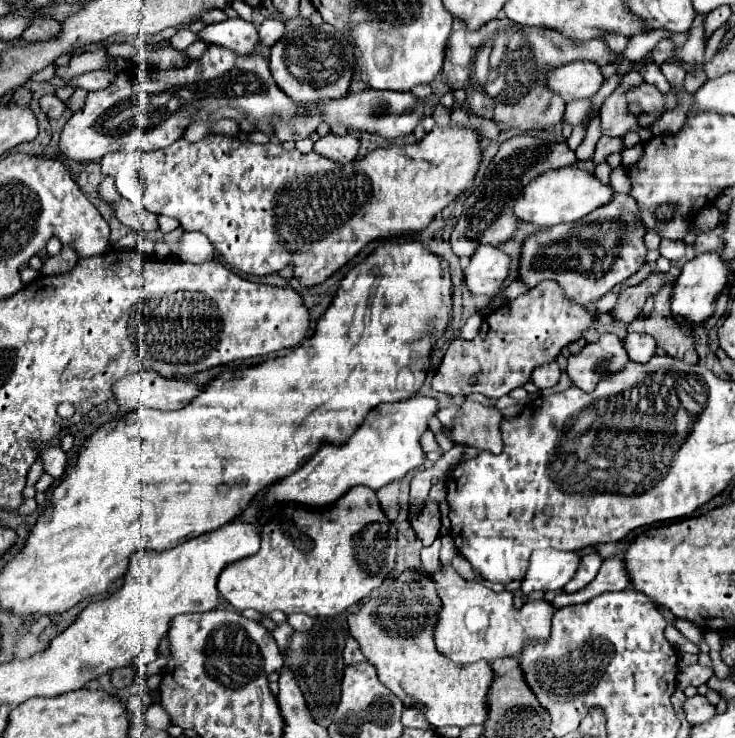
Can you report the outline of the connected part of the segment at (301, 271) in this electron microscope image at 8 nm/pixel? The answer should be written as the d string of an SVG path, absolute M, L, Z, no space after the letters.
M435 126L425 138L417 144L405 144L405 146L389 146L389 148L377 148L369 152L363 158L357 158L349 164L333 164L333 160L325 160L325 156L317 156L315 150L303 154L297 148L295 150L285 150L281 144L253 144L253 142L241 142L237 138L229 138L223 134L209 134L203 140L191 144L183 138L175 140L171 146L163 150L153 150L153 152L143 152L141 156L141 168L143 168L143 204L149 212L153 214L165 214L171 218L177 218L183 230L197 230L203 232L211 244L217 248L217 252L225 258L225 262L241 272L255 274L255 276L267 276L283 270L285 266L293 268L293 276L299 280L301 286L311 288L321 282L325 282L329 276L333 276L339 268L343 268L347 262L351 262L369 242L379 240L379 238L391 238L391 236L403 236L403 234L413 234L421 232L429 226L429 222L455 198L459 198L475 178L475 172L481 162L481 144L479 144L479 134L461 128L461 126Z

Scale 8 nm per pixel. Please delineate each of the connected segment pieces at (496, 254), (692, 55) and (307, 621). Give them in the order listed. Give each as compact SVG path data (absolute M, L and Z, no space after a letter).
M481 244L471 256L465 272L465 284L471 294L485 294L499 302L499 294L505 288L503 282L509 274L509 256L505 256L497 246Z
M699 14L689 30L689 38L683 46L677 48L677 52L683 56L685 62L693 62L693 60L701 60L703 52L705 52L705 36L703 36L703 14Z
M301 613L288 615L287 622L297 632L305 632L313 626L313 618Z

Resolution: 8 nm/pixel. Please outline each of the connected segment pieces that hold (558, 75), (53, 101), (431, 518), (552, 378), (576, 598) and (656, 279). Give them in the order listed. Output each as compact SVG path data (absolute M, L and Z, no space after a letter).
M577 60L553 68L545 78L545 84L551 92L557 92L565 102L579 98L591 98L603 84L601 68L589 60Z
M45 94L39 100L41 110L49 116L49 118L59 118L65 112L65 104L55 96L55 94Z
M425 498L421 502L421 510L415 518L409 520L417 538L423 542L423 546L431 546L435 542L435 538L439 536L439 528L441 528L441 516L439 516L439 506Z
M549 362L549 364L543 364L543 366L537 366L531 374L531 382L537 386L537 388L551 388L559 382L559 376L561 376L561 370L557 366L557 362Z
M609 558L603 560L603 566L597 574L597 578L593 580L593 584L587 584L581 592L573 592L573 594L559 594L555 596L555 600L551 602L553 608L563 608L563 606L575 606L575 604L583 604L589 602L591 598L603 594L603 592L615 592L615 590L627 590L631 588L631 582L625 574L625 562L621 558Z
M655 272L655 274L649 274L649 278L643 280L641 284L631 286L631 288L623 288L615 308L611 310L611 314L619 322L625 322L625 324L633 322L641 314L641 310L643 310L643 302L649 296L653 296L655 292L659 292L661 286L665 286L665 276Z

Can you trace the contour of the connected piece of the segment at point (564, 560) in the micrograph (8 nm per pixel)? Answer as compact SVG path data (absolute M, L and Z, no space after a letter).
M537 550L531 554L527 574L521 582L521 592L531 594L537 590L561 590L577 572L579 556L561 550Z

